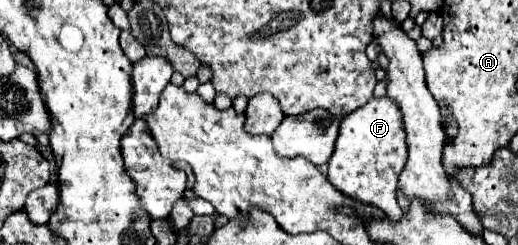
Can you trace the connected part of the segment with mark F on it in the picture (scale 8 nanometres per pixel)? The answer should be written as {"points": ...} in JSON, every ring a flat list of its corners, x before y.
{"points":[[373,98,355,114,347,114,339,126,335,152,327,164,327,180,353,200,381,208,393,222,403,218,397,204,397,180,407,160,405,130,399,106,391,98]]}

